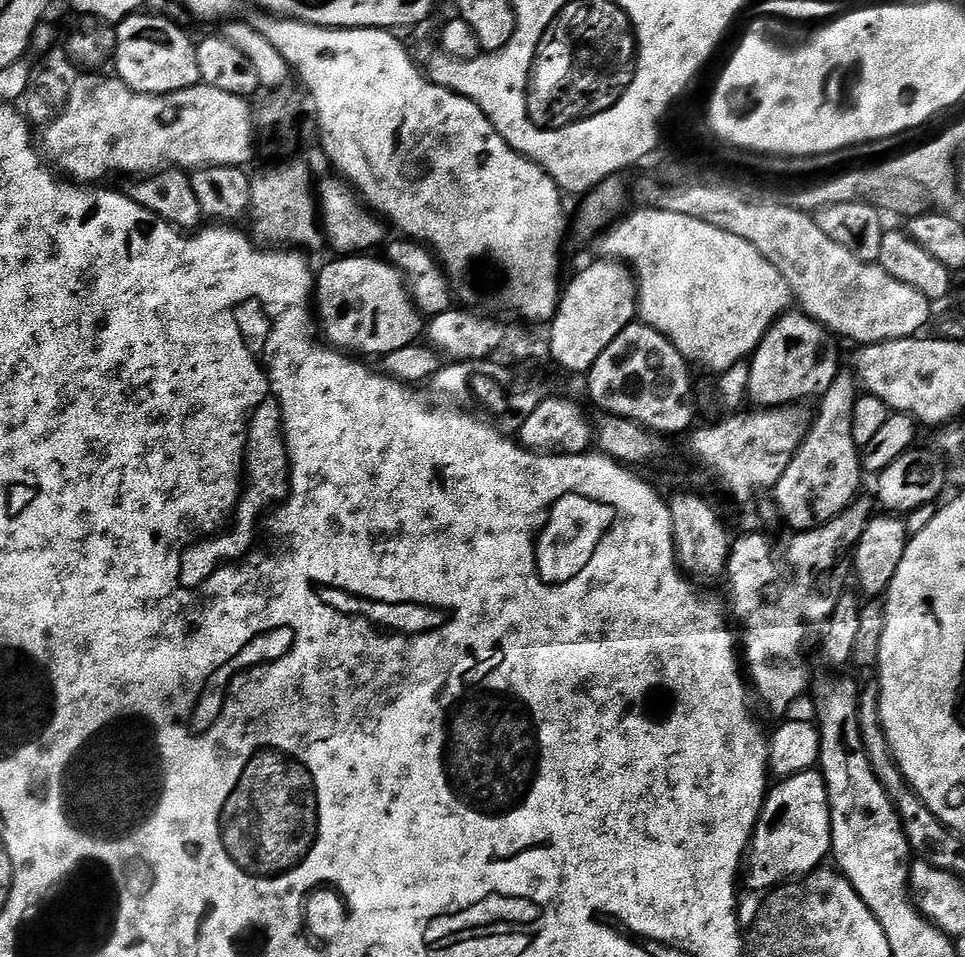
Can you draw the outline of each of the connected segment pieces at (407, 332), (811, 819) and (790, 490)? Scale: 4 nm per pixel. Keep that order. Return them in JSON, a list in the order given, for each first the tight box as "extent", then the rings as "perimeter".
[{"extent":[314,254,426,358],"perimeter":[[[372,254],[341,255],[336,258],[340,260],[330,261],[321,272],[319,269],[314,280],[314,316],[323,339],[331,347],[360,358],[382,358],[386,354],[394,354],[394,350],[402,350],[402,346],[417,343],[426,328],[425,317],[412,301],[404,275],[387,259],[375,260],[374,257]]]},{"extent":[742,770,832,894],"perimeter":[[[813,770],[811,772],[803,772],[802,774],[794,774],[793,776],[783,777],[779,781],[780,784],[771,789],[768,795],[764,798],[764,809],[760,811],[760,817],[756,823],[756,831],[752,834],[752,842],[748,846],[748,851],[746,853],[746,871],[742,876],[742,884],[749,888],[752,892],[760,892],[759,894],[767,893],[769,890],[775,889],[777,886],[791,881],[793,878],[803,878],[810,872],[815,872],[821,867],[820,864],[825,859],[829,859],[832,850],[832,827],[830,826],[830,802],[828,801],[828,791],[826,790],[826,782],[824,781],[824,776],[818,770]]]},{"extent":[774,370,861,532],"perimeter":[[[841,370],[834,378],[830,390],[826,390],[819,397],[820,409],[814,412],[808,425],[808,432],[803,442],[798,446],[790,466],[778,478],[774,489],[774,503],[781,521],[792,527],[796,532],[809,532],[811,528],[820,528],[834,518],[838,518],[861,495],[860,467],[861,449],[854,442],[854,406],[858,399],[858,381],[851,371]]]}]

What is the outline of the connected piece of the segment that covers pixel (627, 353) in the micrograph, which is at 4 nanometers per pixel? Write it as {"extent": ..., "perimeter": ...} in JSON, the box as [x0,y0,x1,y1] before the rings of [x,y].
{"extent":[586,322,696,438],"perimeter":[[[633,322],[622,330],[622,334],[618,334],[618,338],[614,338],[614,342],[610,342],[610,346],[606,346],[606,350],[602,350],[602,354],[598,354],[598,362],[594,362],[586,374],[586,380],[588,392],[601,413],[630,418],[643,428],[672,438],[675,432],[687,433],[693,427],[692,419],[696,416],[696,396],[692,393],[692,376],[688,371],[688,361],[665,336],[642,322]]]}

